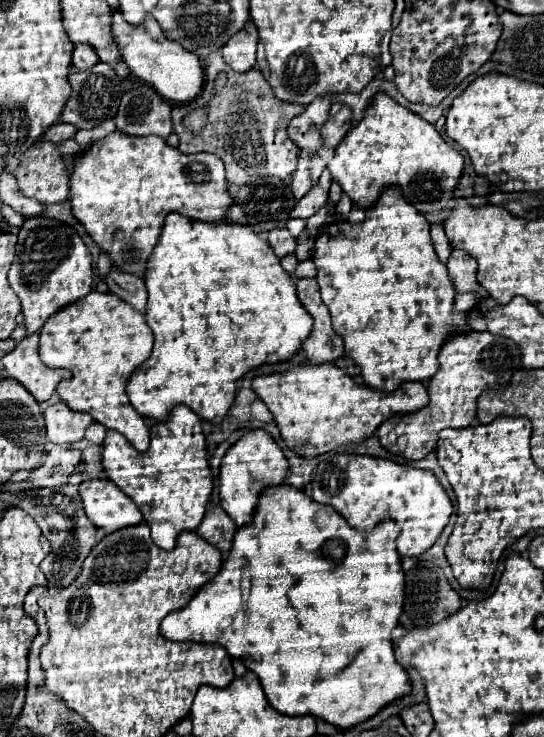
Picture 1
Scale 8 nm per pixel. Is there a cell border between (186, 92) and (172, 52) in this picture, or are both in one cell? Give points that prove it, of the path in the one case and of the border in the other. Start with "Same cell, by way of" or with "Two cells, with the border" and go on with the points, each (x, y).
Same cell, by way of (181, 72)

